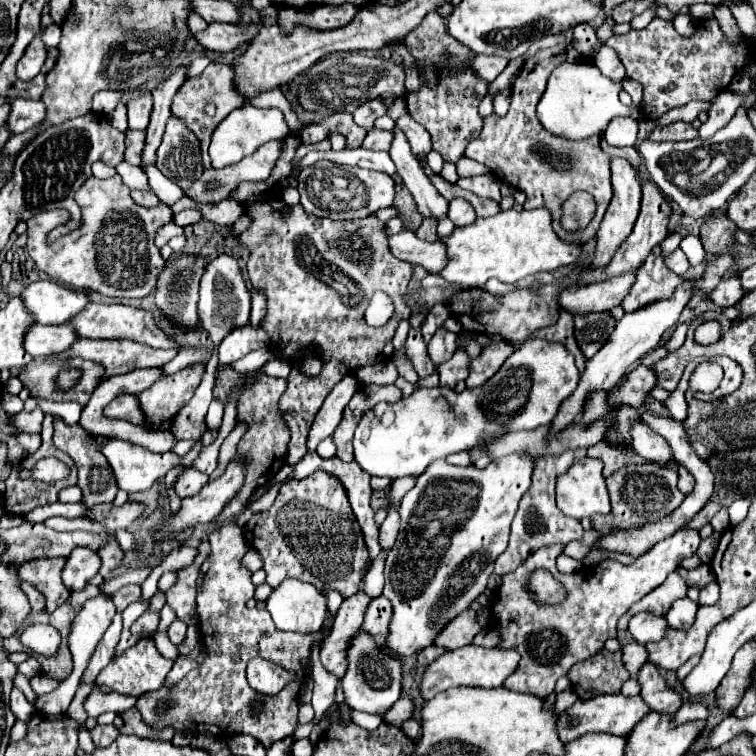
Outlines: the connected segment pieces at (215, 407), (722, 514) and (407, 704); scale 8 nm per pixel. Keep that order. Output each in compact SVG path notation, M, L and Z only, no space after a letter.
M213 399L211 404L209 405L208 412L205 418L208 430L220 428L223 413L224 413L223 404L219 400Z
M722 507L722 509L714 515L714 519L712 519L710 523L712 523L714 531L722 533L722 531L724 531L724 527L728 527L728 507Z
M402 695L396 705L384 715L384 721L386 723L396 723L396 727L402 727L404 721L412 719L412 713L414 713L414 701L408 697L408 695Z

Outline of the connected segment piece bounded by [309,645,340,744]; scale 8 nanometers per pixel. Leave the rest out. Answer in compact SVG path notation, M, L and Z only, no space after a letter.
M312 645L312 661L310 661L310 677L314 681L314 697L312 697L312 707L314 707L315 716L313 719L314 728L309 737L309 740L315 744L321 736L318 723L322 718L322 715L326 713L326 707L332 707L336 701L334 701L334 693L336 693L336 687L338 687L338 679L336 675L328 675L324 671L324 665L320 663L320 657L318 657L318 649L316 645Z

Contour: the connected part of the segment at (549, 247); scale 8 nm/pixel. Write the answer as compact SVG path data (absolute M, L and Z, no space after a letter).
M546 207L532 211L500 211L494 217L476 219L472 225L454 229L454 233L442 241L448 245L450 261L440 275L450 283L458 283L468 289L482 287L490 277L514 285L528 275L572 265L582 253L582 243L568 243L556 237L552 229L552 215Z

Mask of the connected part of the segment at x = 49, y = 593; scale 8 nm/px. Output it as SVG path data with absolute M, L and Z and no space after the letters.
M64 557L32 559L32 561L26 561L18 569L21 580L36 585L46 595L46 609L52 609L52 611L60 607L70 595L70 591L64 589L62 579L60 579L60 571L64 563L66 563Z

